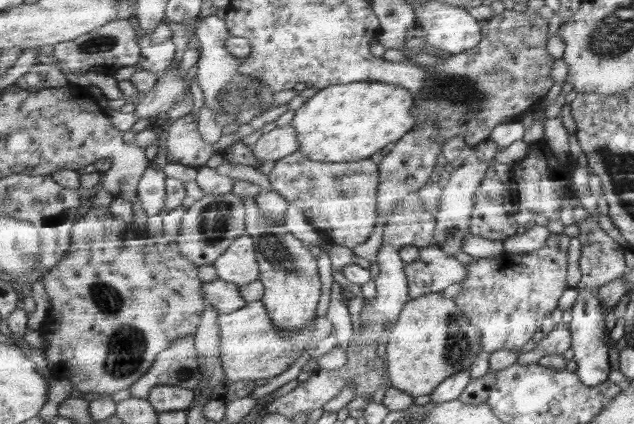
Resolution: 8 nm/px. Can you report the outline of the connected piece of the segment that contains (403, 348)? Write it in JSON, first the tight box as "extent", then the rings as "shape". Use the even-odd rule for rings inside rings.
{"extent":[386,291,481,401],"shape":[[[441,291],[429,293],[409,300],[409,303],[402,308],[398,319],[389,335],[389,342],[386,353],[389,362],[388,377],[392,383],[391,387],[399,391],[408,393],[412,398],[420,401],[420,395],[425,399],[442,384],[442,381],[460,373],[470,371],[478,353],[481,352],[481,333],[476,325],[469,322],[469,318],[461,312],[460,306],[454,301],[453,297],[444,297]]]}

